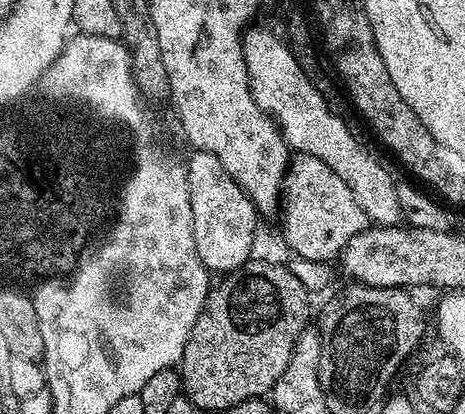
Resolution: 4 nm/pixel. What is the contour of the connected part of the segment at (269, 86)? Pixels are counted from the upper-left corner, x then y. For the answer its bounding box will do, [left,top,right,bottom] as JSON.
[242,27,398,226]

